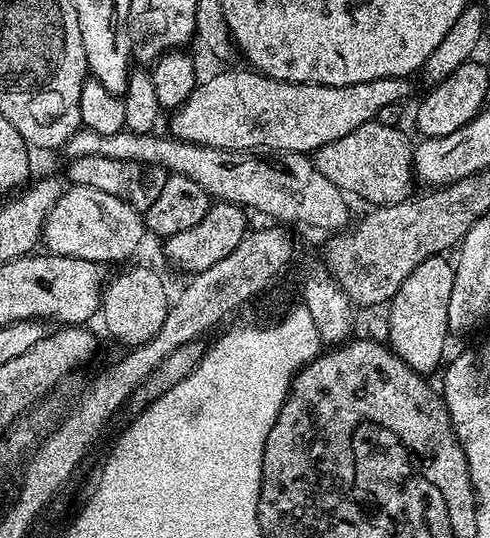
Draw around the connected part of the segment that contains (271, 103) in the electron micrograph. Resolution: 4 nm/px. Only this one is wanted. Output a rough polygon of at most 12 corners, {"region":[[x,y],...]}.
{"region":[[225,68],[169,115],[208,148],[310,154],[410,78],[321,86]]}

